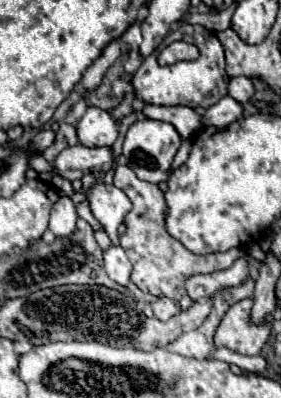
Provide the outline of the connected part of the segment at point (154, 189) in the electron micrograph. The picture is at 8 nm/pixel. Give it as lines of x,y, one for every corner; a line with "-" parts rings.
118,165
114,173
114,185
128,195
134,207
134,217
124,219
126,231
124,235
120,235
120,245
132,263
132,275
130,275
132,283
136,283
136,287
140,287
144,293
166,295
168,299
178,301
186,293
184,283
190,275
228,269
238,257
244,255
240,249
230,249
224,253
210,253
210,255
190,253
180,241
170,237
168,231
164,229
164,207
166,207
164,193
158,189
158,185
140,181
134,175
134,171
130,171
128,165

